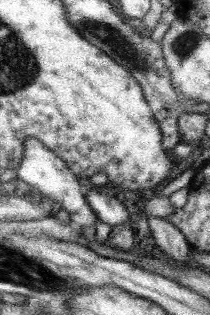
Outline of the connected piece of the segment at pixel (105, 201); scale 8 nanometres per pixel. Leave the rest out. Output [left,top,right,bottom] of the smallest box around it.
[85,187,131,227]

